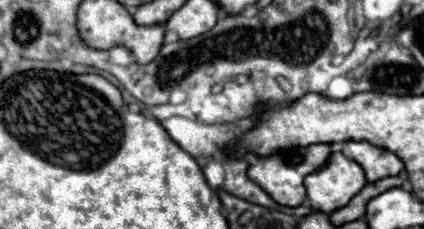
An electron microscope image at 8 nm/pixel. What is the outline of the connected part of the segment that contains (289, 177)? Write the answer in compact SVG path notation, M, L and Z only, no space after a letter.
M309 145L309 147L277 151L277 153L267 155L267 157L257 157L257 163L247 169L247 177L251 181L255 181L257 185L261 185L261 189L265 189L265 193L269 193L279 205L297 207L307 197L305 187L303 187L303 179L309 173L317 171L321 165L325 165L329 155L331 155L329 145Z

